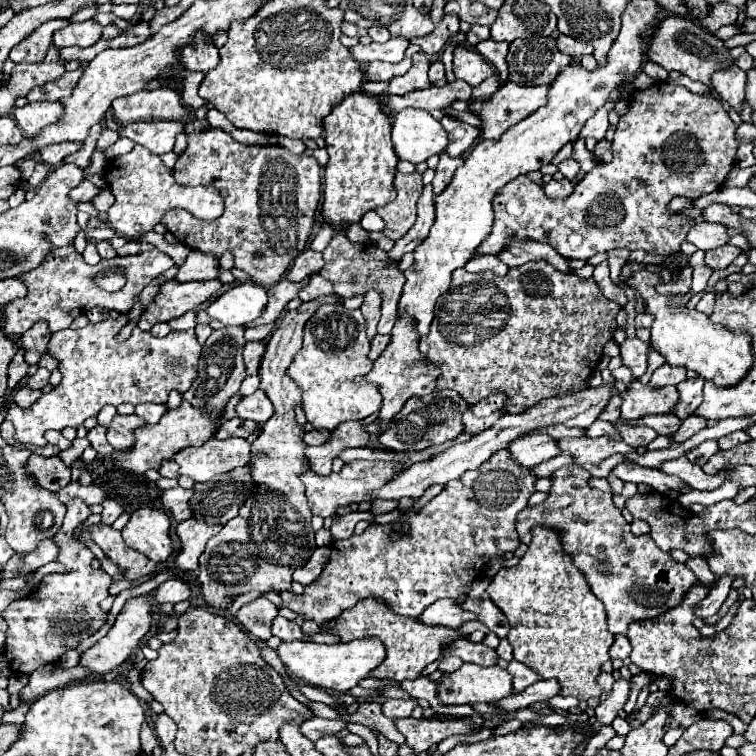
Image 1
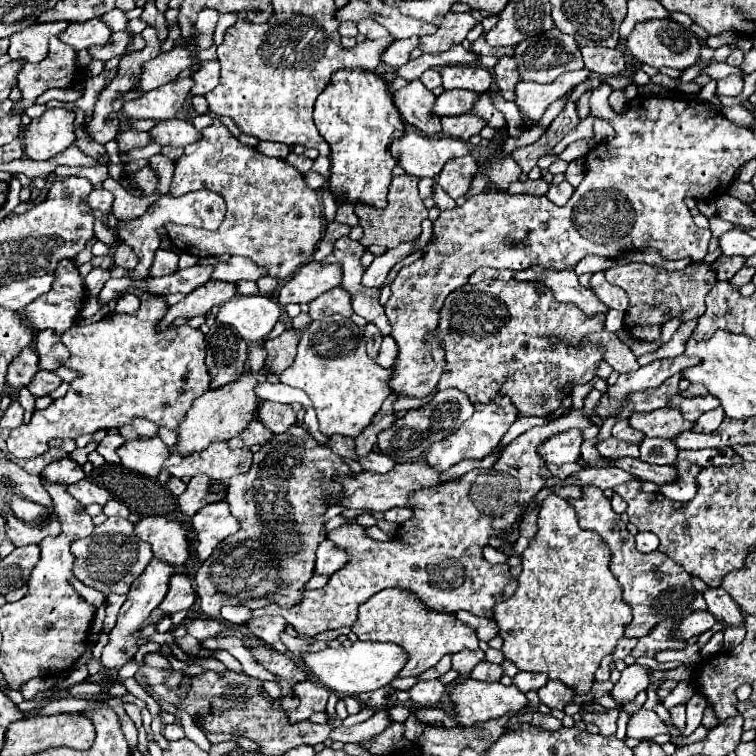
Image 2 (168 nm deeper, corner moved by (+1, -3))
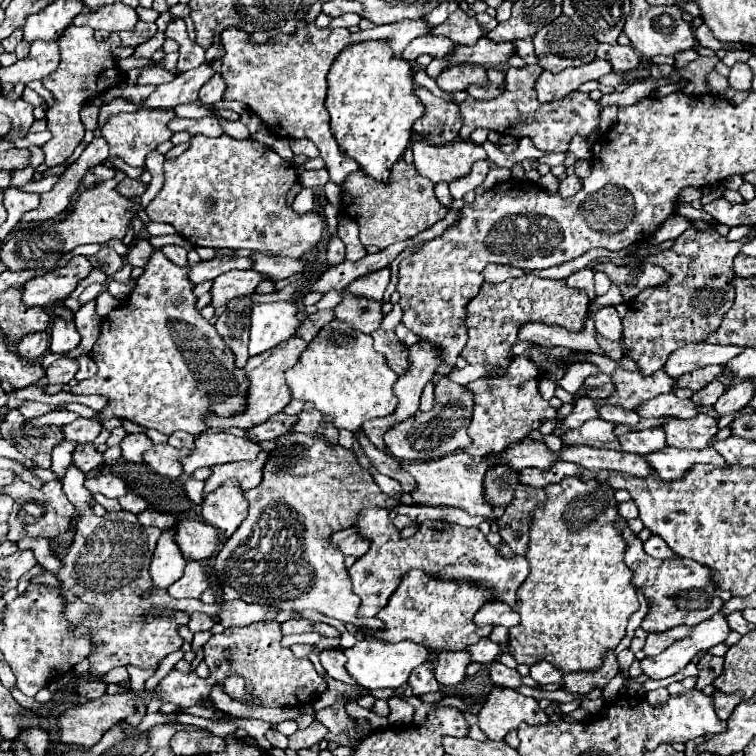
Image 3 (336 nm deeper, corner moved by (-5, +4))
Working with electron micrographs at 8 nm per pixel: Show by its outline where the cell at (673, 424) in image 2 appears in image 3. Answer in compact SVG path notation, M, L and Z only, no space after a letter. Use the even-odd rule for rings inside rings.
M699 413L693 419L667 419L663 425L667 433L667 445L679 449L705 449L715 437L717 421L709 415Z

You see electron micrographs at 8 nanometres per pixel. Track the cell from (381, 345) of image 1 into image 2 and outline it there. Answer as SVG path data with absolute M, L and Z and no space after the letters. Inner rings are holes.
M385 336L383 338L383 344L381 344L381 350L375 356L375 362L379 366L383 366L383 368L391 368L395 356L397 356L397 344L395 344L395 340L391 336Z

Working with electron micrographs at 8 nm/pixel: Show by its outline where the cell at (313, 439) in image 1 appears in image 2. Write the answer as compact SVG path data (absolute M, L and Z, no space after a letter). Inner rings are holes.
M333 434L333 436L329 436L329 440L327 440L325 446L329 446L331 452L335 452L335 454L339 454L339 456L343 456L343 458L353 458L353 460L357 460L357 456L353 454L353 438Z

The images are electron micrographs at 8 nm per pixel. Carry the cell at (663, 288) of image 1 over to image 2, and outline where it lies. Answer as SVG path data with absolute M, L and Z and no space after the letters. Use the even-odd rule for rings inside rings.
M719 256L711 270L717 274L717 280L729 280L739 268L743 268L745 258L743 256Z

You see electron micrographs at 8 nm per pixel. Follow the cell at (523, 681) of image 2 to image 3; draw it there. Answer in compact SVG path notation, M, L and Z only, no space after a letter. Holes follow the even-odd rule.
M539 661L531 667L531 677L539 683L539 685L547 685L547 683L559 683L563 679L563 673L559 669L555 669L551 663L547 661Z

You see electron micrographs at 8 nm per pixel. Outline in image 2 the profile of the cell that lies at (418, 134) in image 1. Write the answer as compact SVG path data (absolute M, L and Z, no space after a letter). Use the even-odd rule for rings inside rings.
M415 132L403 134L399 140L391 144L391 154L393 158L399 160L399 166L407 174L419 178L423 176L435 178L449 158L465 156L467 152L469 152L467 144L457 138L449 136L429 138Z

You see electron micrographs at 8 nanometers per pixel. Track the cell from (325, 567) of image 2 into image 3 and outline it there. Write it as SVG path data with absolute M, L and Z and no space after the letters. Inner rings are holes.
M355 527L337 531L331 541L337 543L337 547L343 551L343 555L353 555L355 559L363 557L369 551L369 547L371 547L371 543Z

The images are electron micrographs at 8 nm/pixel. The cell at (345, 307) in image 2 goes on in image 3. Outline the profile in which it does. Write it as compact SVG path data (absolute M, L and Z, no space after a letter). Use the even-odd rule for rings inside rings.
M345 295L343 301L335 307L335 317L347 321L351 327L367 335L377 331L383 321L381 303L371 303L367 299L351 299L349 295Z

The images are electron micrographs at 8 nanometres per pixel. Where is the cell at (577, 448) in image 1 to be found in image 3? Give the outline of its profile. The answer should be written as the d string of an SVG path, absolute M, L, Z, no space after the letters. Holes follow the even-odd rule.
M661 427L647 429L647 431L631 431L623 437L619 437L619 441L621 441L623 451L627 451L627 453L649 455L649 453L665 447L665 433Z

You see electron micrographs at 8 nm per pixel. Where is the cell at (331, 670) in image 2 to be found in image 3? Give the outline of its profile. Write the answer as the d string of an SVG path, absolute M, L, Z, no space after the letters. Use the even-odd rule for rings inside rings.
M379 639L373 641L359 641L355 647L345 651L347 657L347 671L349 675L365 689L399 689L409 681L409 675L413 669L423 665L427 661L425 647L413 641L401 641L401 643L385 643Z

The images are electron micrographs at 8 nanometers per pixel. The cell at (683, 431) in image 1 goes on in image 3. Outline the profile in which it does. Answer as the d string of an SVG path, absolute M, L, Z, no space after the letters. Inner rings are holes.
M743 379L737 385L727 389L723 399L717 401L715 409L721 415L729 415L729 413L741 411L753 399L751 395L755 395L755 379Z

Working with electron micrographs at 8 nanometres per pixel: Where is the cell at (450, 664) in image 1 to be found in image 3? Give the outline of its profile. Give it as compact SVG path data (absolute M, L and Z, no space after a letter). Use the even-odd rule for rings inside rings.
M483 637L479 643L467 647L467 651L471 653L471 661L477 661L477 663L493 663L497 659L497 655L501 653L501 647L495 645L491 639Z

